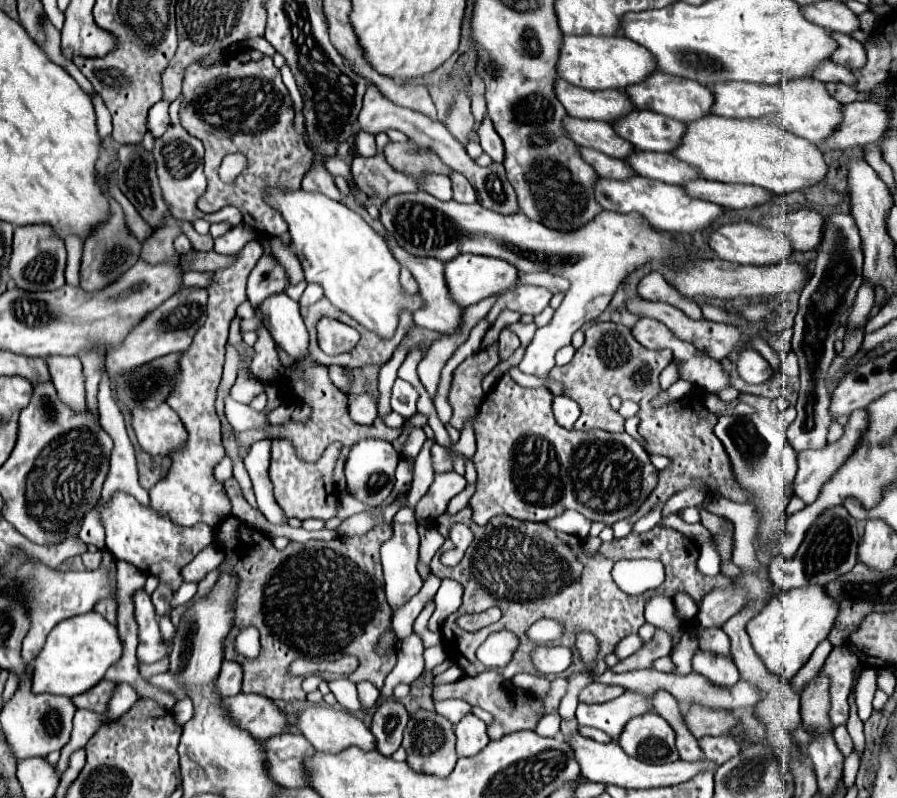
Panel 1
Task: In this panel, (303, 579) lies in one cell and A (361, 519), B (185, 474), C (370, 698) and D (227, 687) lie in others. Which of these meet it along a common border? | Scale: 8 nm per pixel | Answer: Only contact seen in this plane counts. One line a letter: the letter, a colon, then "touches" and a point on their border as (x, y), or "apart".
A: touches (357, 535)
B: touches (223, 520)
C: touches (370, 684)
D: touches (242, 670)

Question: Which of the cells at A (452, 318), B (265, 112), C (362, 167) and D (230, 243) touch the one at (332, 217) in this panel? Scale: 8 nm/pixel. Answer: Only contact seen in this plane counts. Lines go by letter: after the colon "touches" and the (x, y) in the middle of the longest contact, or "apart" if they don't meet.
A: touches (394, 257)
B: touches (276, 207)
C: apart
D: apart

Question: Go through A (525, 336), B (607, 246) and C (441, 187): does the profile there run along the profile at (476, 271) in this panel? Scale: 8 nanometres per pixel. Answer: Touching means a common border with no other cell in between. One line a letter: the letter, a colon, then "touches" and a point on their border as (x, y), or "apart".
A: apart
B: touches (487, 256)
C: apart

